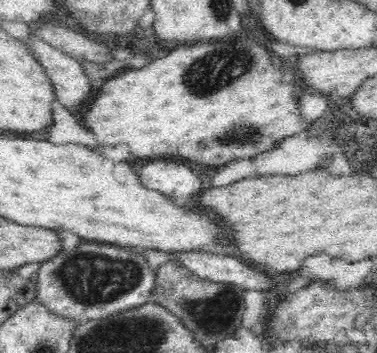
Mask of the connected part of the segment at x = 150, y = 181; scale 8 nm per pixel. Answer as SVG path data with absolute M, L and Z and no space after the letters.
M166 157L144 161L138 174L144 187L162 192L174 201L191 201L201 193L202 182L186 160Z

